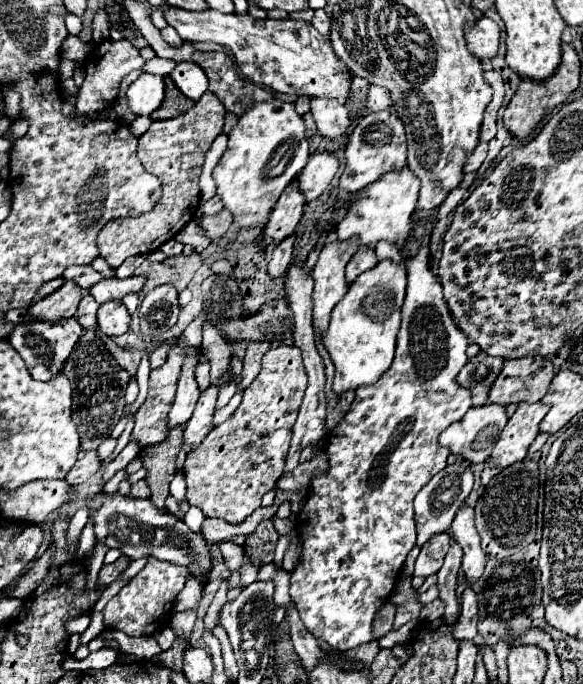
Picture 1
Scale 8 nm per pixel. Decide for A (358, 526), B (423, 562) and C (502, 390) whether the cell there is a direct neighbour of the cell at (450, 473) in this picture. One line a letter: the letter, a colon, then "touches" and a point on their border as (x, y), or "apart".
A: touches (414, 499)
B: touches (433, 536)
C: apart

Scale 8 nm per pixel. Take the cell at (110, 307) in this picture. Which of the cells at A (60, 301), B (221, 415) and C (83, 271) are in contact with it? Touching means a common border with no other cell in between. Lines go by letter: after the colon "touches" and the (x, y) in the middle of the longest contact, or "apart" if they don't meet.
A: apart
B: apart
C: apart

